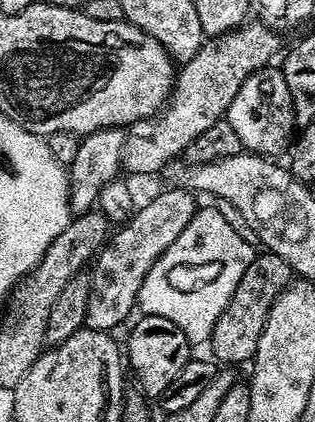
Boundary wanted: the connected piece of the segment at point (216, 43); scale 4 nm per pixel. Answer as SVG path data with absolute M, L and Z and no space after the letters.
M253 19L230 33L206 40L200 51L180 66L172 94L160 114L128 126L121 156L122 170L126 174L160 174L166 165L180 158L185 149L191 147L207 127L211 127L211 123L228 114L231 99L239 95L239 87L247 83L250 75L266 68L272 62L269 60L277 52L282 52L281 41L277 37L280 37L278 30Z

